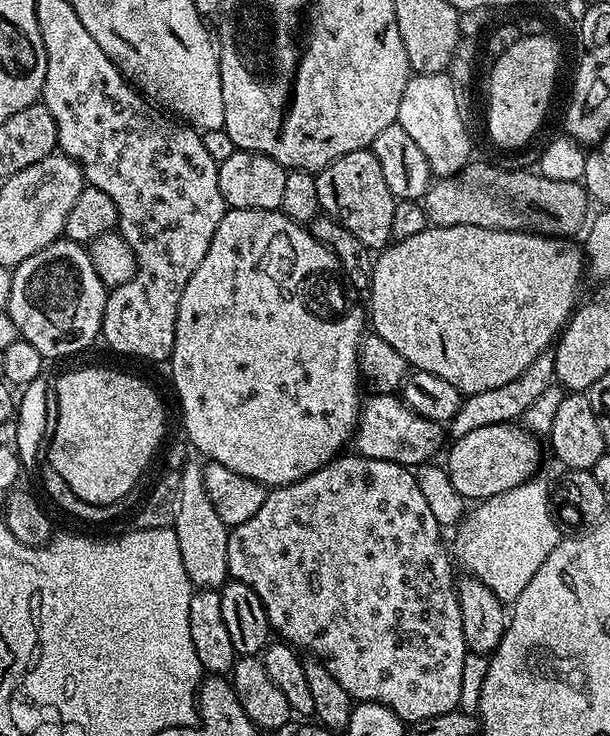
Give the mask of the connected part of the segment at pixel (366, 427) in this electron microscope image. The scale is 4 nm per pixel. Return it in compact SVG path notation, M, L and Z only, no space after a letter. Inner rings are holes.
M372 394L363 401L354 433L355 451L371 460L389 460L401 466L427 465L432 455L443 449L446 428L439 420L422 418L404 405L396 394Z

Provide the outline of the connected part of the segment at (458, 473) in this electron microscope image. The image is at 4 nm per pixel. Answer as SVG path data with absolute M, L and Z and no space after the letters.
M515 423L482 426L482 430L457 436L454 440L456 445L447 449L446 469L450 482L468 502L489 500L492 496L509 492L537 473L535 470L540 464L540 446L535 440L526 428Z

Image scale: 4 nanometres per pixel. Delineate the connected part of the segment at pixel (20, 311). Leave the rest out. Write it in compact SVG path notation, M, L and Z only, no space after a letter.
M67 238L55 240L50 246L38 250L38 254L16 265L11 269L11 274L12 289L6 311L17 333L30 342L30 346L34 346L34 350L38 350L45 361L52 362L59 356L72 356L98 340L109 289L105 288L102 278L98 278L98 270L94 270L94 262L85 245Z

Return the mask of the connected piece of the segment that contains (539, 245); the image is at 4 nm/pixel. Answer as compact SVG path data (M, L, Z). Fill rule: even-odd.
M429 226L418 234L410 234L410 238L389 243L375 257L372 265L372 312L370 308L370 328L375 335L386 338L402 358L415 371L438 374L438 378L446 378L450 386L454 386L464 396L482 394L486 390L495 390L497 386L506 386L506 382L514 382L534 358L538 358L559 337L563 327L568 323L574 309L577 307L576 295L580 292L580 279L586 276L586 257L579 243L559 236L542 236L538 232L507 232L497 228L482 226L450 226L437 228Z

